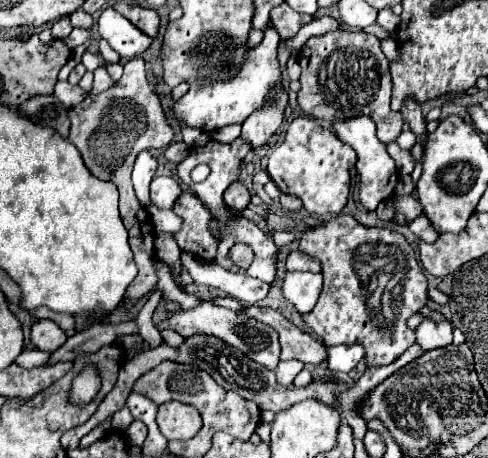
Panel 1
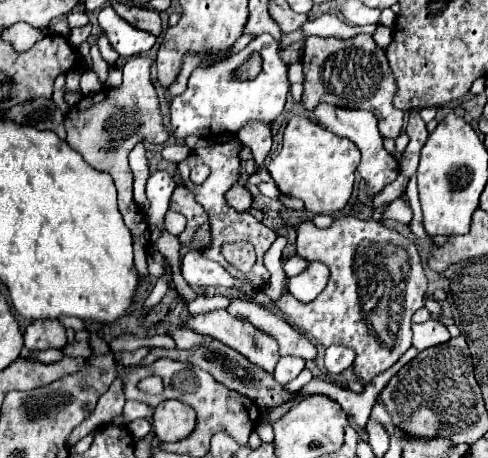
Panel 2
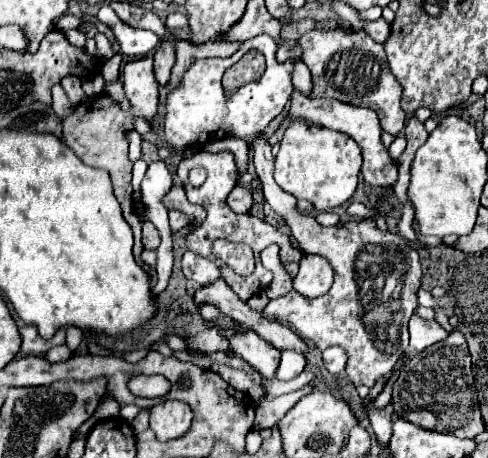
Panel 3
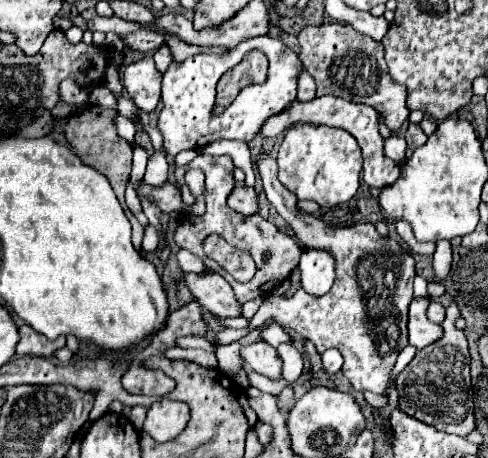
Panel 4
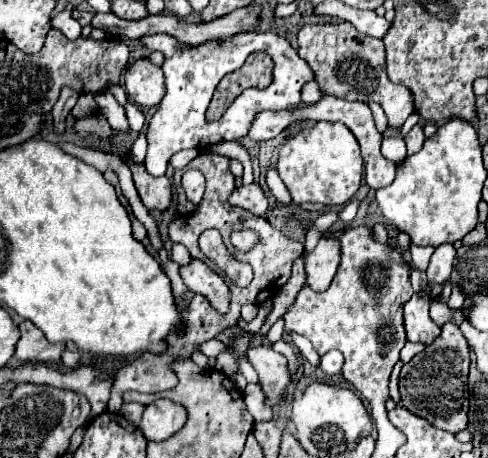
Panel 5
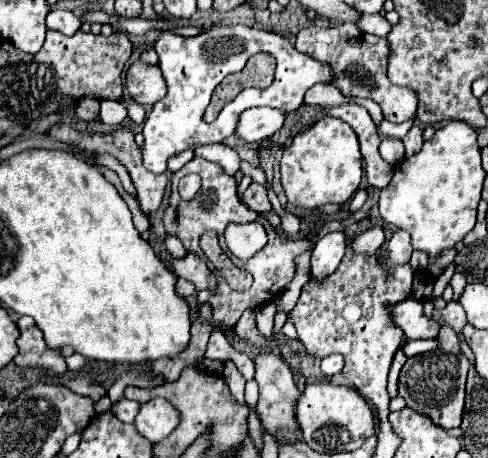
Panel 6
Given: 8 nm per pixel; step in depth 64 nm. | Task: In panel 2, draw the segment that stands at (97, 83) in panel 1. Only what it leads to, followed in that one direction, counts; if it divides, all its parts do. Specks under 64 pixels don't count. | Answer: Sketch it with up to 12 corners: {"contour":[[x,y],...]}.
{"contour":[[96,44],[90,46],[92,70],[102,82],[108,78],[108,64]]}

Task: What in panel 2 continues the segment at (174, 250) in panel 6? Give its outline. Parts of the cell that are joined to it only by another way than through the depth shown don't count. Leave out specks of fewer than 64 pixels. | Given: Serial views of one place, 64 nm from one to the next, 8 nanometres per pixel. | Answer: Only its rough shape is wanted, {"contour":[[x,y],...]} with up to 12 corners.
{"contour":[[200,250],[186,252],[182,276],[190,286],[226,286],[254,296],[250,284],[232,278]]}

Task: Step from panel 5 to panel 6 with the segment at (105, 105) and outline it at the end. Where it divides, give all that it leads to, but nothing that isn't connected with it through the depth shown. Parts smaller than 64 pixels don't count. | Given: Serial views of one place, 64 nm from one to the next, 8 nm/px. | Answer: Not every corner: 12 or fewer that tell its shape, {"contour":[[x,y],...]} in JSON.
{"contour":[[100,100],[100,120],[118,126],[126,108],[116,100]]}

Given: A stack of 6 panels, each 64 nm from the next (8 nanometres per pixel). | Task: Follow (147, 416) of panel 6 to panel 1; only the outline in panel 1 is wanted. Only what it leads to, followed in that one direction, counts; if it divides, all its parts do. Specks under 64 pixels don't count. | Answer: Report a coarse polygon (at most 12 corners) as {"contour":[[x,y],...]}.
{"contour":[[164,402],[156,416],[166,440],[188,440],[200,414],[182,402]]}

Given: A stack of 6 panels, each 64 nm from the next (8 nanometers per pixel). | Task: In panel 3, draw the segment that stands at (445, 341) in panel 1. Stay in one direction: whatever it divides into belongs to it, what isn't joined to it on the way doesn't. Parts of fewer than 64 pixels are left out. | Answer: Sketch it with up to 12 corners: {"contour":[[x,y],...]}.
{"contour":[[410,318],[410,348],[422,352],[448,332],[436,320]]}

